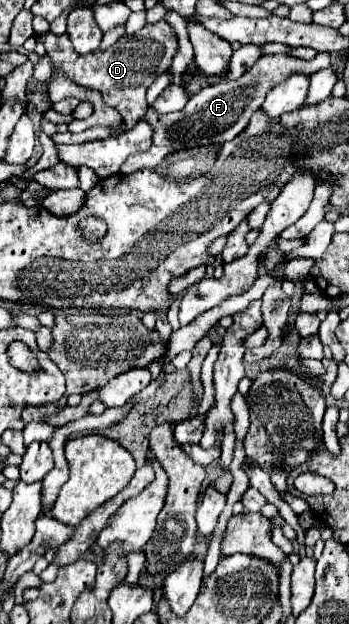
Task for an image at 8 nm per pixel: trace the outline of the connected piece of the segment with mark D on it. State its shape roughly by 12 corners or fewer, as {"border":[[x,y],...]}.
{"border":[[163,19],[79,55],[67,33],[41,41],[55,67],[99,91],[129,131],[147,89],[171,67]]}

